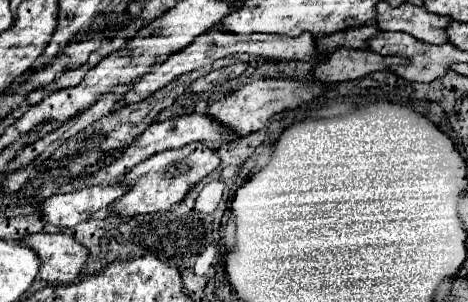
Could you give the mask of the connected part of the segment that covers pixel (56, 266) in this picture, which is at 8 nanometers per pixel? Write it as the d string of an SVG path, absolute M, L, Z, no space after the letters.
M29 234L23 236L21 242L35 250L41 260L37 276L51 284L75 282L87 262L85 248L67 234Z

